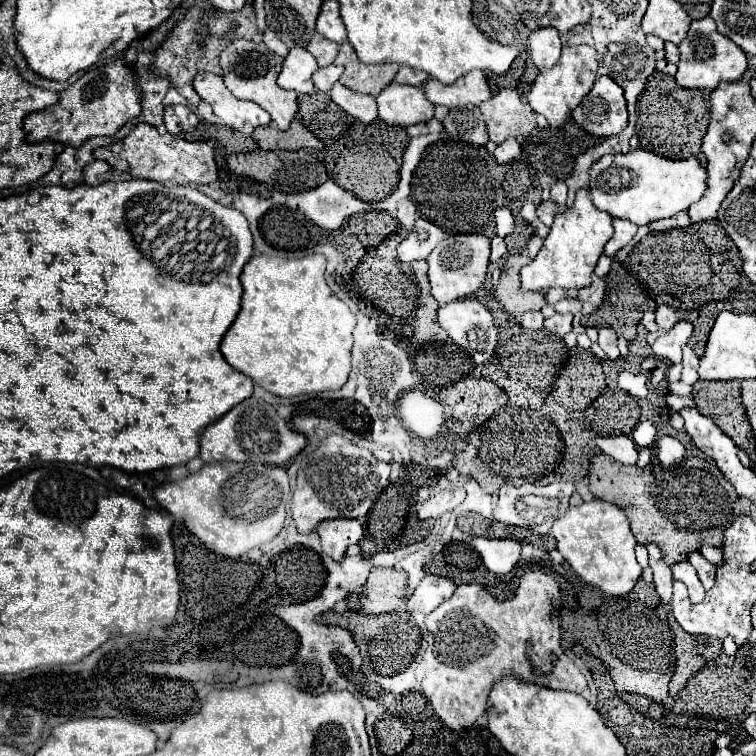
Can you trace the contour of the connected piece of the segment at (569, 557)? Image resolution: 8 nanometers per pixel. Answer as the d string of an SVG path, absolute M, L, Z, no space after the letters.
M591 499L579 507L571 507L563 517L559 517L553 523L553 535L557 539L557 551L563 555L563 559L575 569L575 573L587 583L587 585L635 585L641 577L641 567L635 559L635 537L629 529L629 521L625 513L607 501Z

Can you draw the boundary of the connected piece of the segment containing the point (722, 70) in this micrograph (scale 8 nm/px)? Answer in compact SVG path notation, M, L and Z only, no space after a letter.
M703 17L699 21L691 23L687 39L679 45L681 49L681 61L679 71L675 75L677 83L685 89L717 89L721 81L733 83L741 81L741 75L747 71L747 55L725 35L721 35L715 27L715 21L711 17Z

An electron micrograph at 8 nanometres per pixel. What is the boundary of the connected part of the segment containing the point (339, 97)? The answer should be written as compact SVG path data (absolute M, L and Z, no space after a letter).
M335 83L331 87L329 95L343 111L351 113L355 119L359 119L363 123L373 123L377 119L377 105L371 95L355 93L355 91L343 87L341 83Z

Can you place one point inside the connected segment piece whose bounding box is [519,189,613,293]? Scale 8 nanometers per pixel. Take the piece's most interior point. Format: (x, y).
(569, 254)

